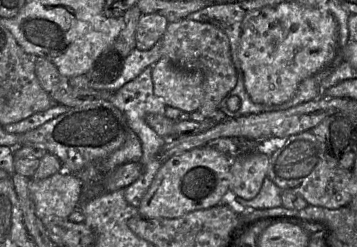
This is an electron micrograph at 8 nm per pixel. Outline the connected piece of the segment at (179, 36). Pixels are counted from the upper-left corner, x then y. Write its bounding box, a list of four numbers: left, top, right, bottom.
[161,19,237,119]

